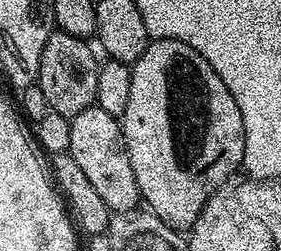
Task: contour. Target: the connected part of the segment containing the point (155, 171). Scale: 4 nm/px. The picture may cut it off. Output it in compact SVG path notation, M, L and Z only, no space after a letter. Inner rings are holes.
M151 40L150 45L144 50L144 54L140 54L138 61L132 65L130 73L132 74L132 98L128 98L128 110L124 110L124 114L120 117L120 123L128 150L128 158L132 162L132 170L136 174L138 195L144 201L145 207L160 217L168 227L189 230L194 227L196 218L204 210L210 195L227 183L233 177L230 175L234 171L239 171L242 168L244 118L240 118L240 106L236 106L236 98L232 98L232 94L228 94L228 86L224 86L220 74L216 74L216 70L212 70L212 66L208 66L206 59L196 50L192 50L192 46L179 40Z

